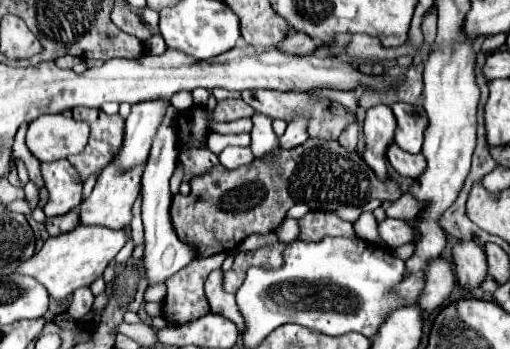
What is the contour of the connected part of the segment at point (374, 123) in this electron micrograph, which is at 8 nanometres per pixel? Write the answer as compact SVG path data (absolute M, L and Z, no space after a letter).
M378 104L378 106L368 108L366 120L364 120L366 150L364 150L362 158L378 174L380 180L388 178L386 146L394 138L394 128L396 128L396 118L394 118L390 106Z

